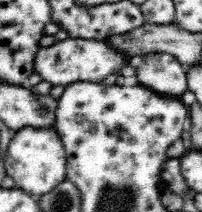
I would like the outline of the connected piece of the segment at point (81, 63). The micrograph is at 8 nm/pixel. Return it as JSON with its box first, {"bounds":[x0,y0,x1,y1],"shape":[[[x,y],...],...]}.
{"bounds":[32,39,138,85],"shape":[[[65,39],[61,42],[55,42],[49,47],[43,47],[35,53],[32,74],[39,75],[42,81],[51,85],[63,85],[87,80],[88,82],[98,82],[107,77],[112,71],[121,69],[125,62],[131,62],[135,65],[138,60],[124,59],[123,56],[113,52],[105,41],[95,41],[89,39]]]}

